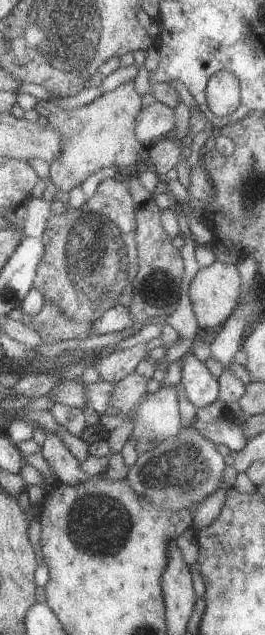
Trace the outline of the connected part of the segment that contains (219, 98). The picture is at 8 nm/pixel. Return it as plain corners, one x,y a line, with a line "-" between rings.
227,71
212,74
205,87
208,109
216,117
224,117
236,110
239,104
239,87
236,78

